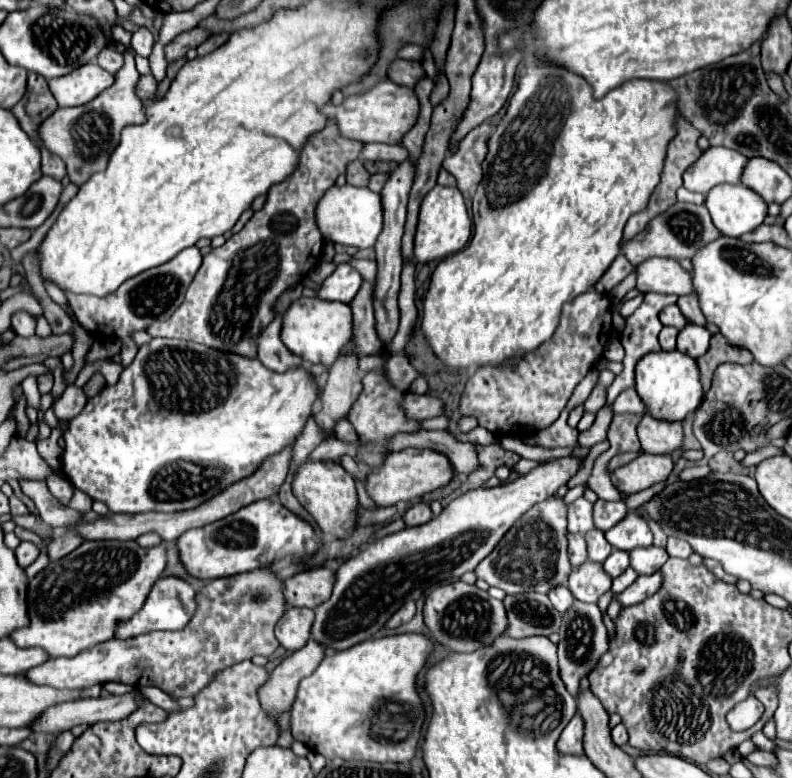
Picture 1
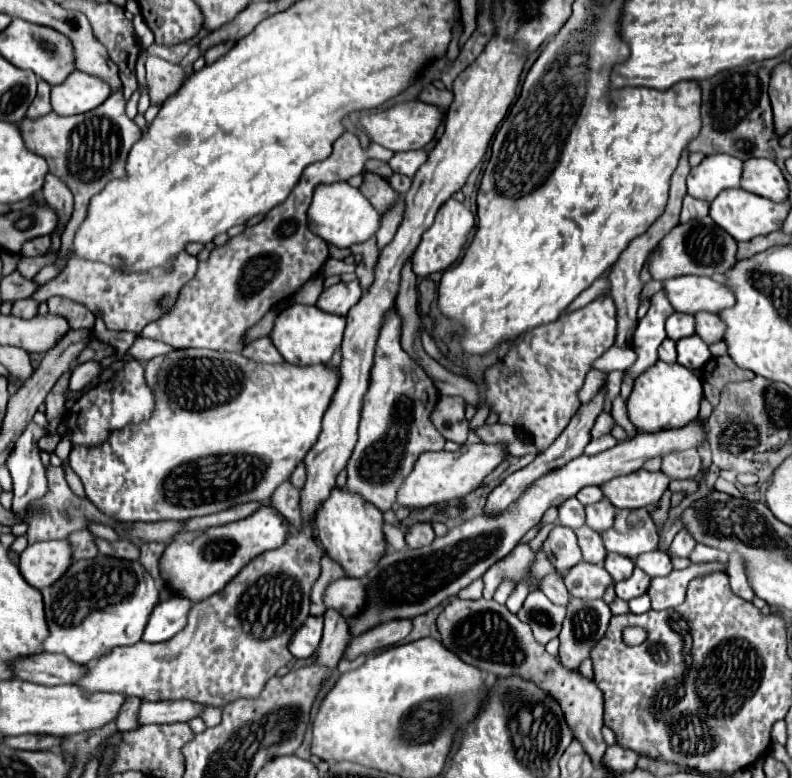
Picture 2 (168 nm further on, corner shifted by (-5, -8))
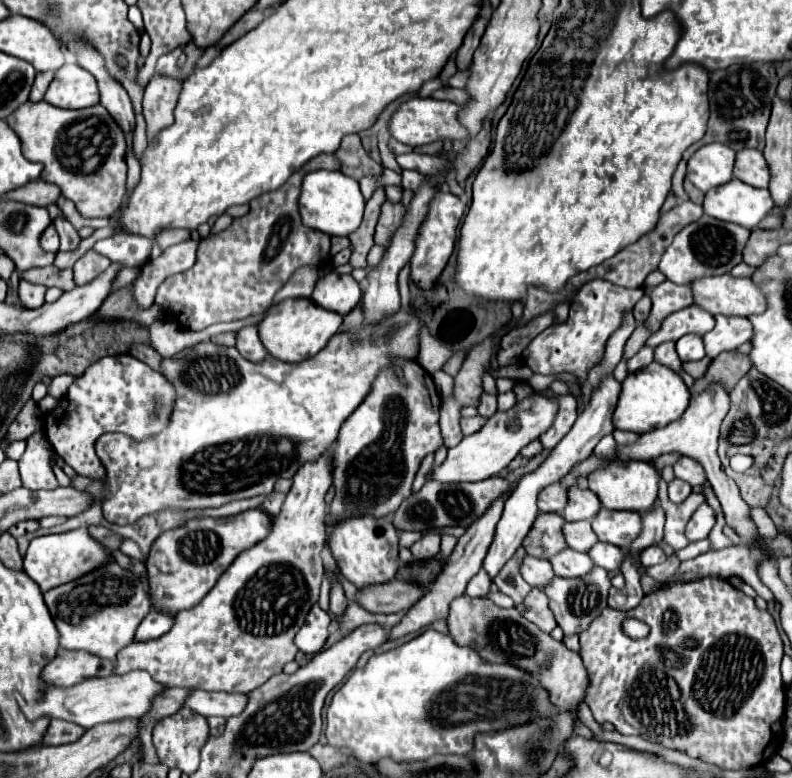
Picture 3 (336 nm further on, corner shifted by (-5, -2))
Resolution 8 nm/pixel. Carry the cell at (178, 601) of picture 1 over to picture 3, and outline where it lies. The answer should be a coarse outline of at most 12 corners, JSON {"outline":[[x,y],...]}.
{"outline":[[151,610],[135,632],[137,642],[169,632],[173,618]]}

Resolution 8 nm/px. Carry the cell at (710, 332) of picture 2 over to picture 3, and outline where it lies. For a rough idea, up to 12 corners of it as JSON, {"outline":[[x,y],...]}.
{"outline":[[715,316],[703,336],[709,358],[751,340],[747,318]]}

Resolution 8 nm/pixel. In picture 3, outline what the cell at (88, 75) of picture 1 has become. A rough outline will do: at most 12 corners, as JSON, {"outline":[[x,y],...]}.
{"outline":[[75,62],[55,72],[43,100],[71,110],[99,104],[97,80]]}

